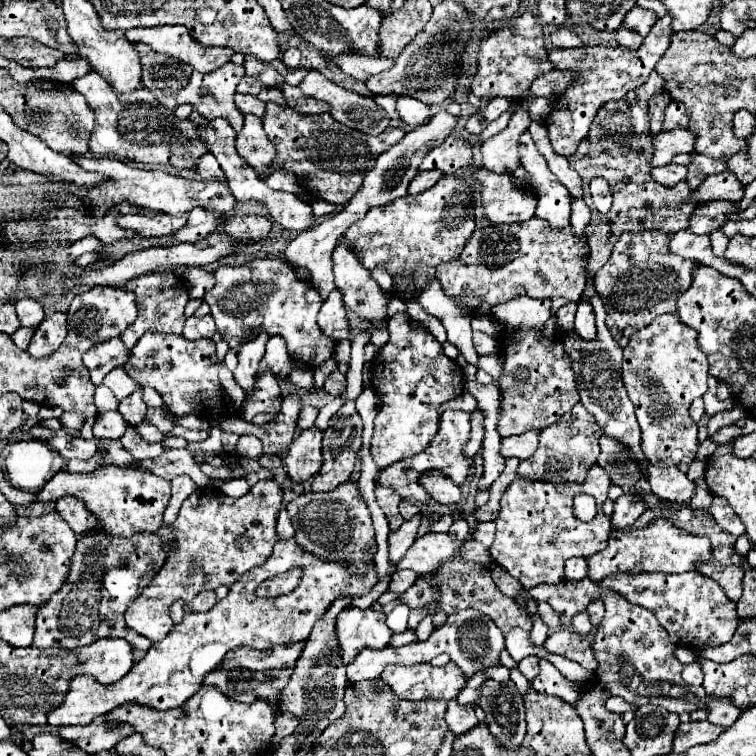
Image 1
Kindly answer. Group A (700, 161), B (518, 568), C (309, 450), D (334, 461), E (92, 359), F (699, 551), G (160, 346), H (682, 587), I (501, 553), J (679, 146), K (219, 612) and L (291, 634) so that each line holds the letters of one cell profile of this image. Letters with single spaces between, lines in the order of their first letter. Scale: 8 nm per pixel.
A
B I
C
D
E
F
G
H
J
K L

